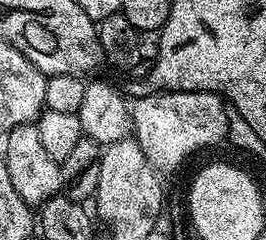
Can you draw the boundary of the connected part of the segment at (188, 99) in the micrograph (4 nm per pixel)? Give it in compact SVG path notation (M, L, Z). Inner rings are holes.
M148 93L133 102L133 140L144 151L155 170L174 169L193 153L227 140L230 131L228 105L216 93Z

